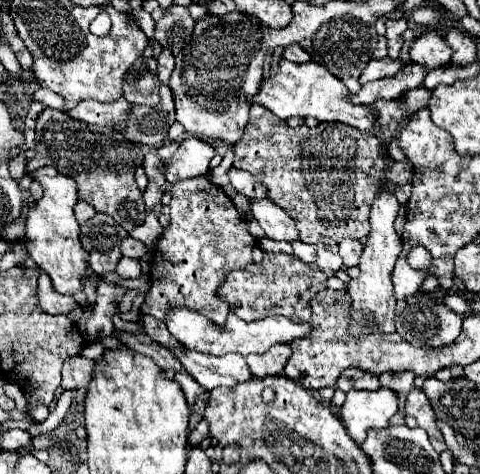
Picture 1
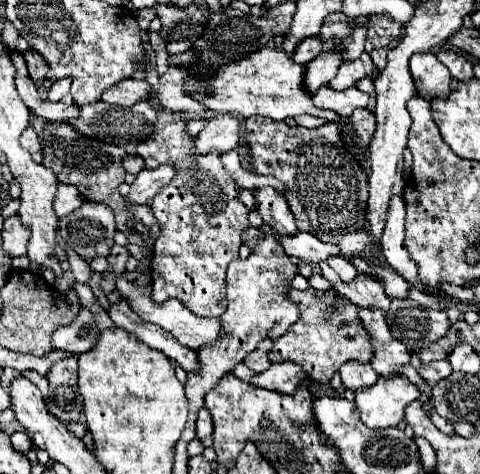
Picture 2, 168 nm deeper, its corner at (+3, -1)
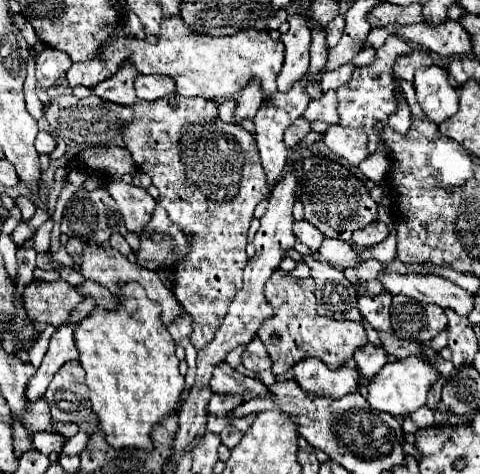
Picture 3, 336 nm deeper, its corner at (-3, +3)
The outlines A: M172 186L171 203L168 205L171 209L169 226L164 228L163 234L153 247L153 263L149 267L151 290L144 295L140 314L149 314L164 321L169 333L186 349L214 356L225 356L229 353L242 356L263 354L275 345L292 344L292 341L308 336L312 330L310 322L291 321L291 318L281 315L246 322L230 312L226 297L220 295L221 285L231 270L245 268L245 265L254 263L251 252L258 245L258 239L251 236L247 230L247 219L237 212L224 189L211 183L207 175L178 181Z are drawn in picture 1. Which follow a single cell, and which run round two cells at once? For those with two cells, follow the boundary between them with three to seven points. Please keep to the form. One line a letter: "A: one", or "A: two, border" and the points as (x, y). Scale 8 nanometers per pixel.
A: two, border (230, 312), (226, 315), (223, 323), (217, 324), (193, 308), (172, 307), (162, 320)

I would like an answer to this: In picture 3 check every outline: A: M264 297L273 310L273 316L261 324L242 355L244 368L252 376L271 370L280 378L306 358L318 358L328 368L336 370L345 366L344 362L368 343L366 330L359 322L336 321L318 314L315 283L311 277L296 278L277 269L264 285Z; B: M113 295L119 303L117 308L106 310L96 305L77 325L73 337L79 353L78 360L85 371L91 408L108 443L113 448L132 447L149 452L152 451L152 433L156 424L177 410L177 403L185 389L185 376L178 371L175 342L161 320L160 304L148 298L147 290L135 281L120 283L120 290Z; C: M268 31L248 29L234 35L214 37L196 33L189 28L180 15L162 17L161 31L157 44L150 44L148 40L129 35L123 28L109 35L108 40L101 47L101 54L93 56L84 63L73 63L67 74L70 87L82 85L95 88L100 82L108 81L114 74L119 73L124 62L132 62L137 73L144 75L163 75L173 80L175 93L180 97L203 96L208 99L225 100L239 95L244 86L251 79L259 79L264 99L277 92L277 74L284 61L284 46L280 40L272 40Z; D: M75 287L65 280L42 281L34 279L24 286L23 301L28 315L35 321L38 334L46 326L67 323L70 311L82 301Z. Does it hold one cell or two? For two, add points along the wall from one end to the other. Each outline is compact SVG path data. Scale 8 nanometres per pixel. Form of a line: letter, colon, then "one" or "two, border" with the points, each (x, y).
A: two, border (256, 337), (264, 346), (267, 356), (271, 361), (271, 369)
B: one
C: one
D: one

